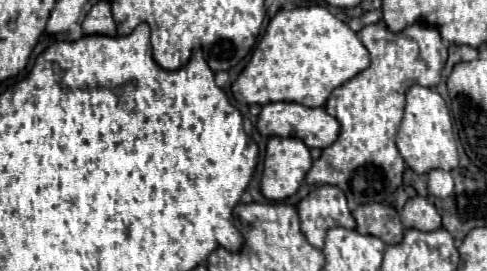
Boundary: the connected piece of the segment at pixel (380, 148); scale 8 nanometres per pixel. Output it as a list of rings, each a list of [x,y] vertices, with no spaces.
[[[383,22],[369,24],[359,32],[361,42],[371,54],[371,64],[355,78],[337,86],[325,108],[341,124],[339,138],[327,146],[313,168],[307,172],[307,184],[339,186],[353,204],[385,202],[401,186],[405,162],[395,146],[395,136],[403,118],[405,94],[411,86],[437,86],[447,60],[447,44],[435,26],[415,22],[403,32],[391,32]]]

